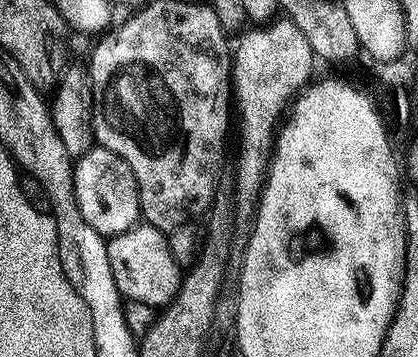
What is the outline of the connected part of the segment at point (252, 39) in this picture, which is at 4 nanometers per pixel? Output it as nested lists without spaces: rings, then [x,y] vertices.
[[[273,18],[266,24],[252,26],[243,33],[240,45],[234,48],[232,83],[234,102],[240,106],[240,154],[236,158],[236,190],[244,200],[255,201],[264,185],[274,131],[293,98],[309,83],[314,57],[310,41],[302,35],[302,30],[287,18]]]

